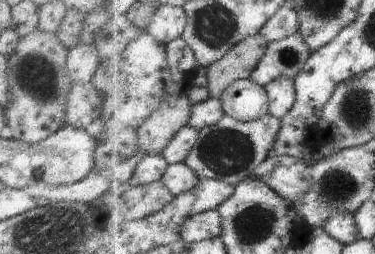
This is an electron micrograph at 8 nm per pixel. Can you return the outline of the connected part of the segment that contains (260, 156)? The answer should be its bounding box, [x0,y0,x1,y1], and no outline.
[186,113,283,187]

